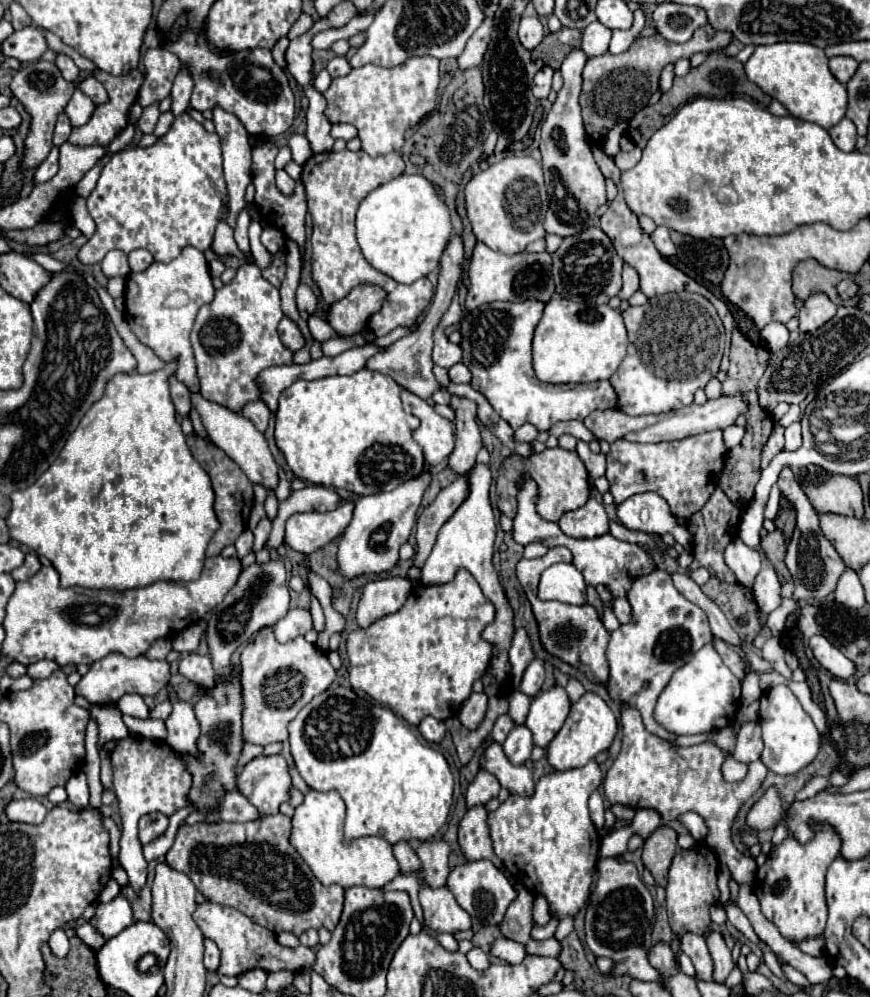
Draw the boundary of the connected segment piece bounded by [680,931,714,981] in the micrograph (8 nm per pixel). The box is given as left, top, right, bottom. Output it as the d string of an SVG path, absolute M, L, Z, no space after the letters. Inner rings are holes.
M686 931L682 937L680 937L680 951L686 953L694 967L696 967L696 975L700 979L706 979L706 981L712 981L712 959L710 959L710 953L708 953L708 945L706 945L706 939L696 935L696 933L690 933Z

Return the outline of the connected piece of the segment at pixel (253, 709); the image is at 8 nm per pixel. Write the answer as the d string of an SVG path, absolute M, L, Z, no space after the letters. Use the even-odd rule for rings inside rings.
M274 627L260 629L254 641L242 649L240 667L244 687L244 739L256 745L286 741L288 723L336 679L336 671L320 647L308 643L304 637L280 643L274 637Z

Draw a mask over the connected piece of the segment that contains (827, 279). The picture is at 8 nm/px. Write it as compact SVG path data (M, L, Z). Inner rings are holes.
M806 259L806 261L798 263L796 269L794 269L794 285L792 285L792 289L794 289L794 295L798 299L808 299L810 295L822 291L836 305L842 305L844 301L838 297L836 285L842 279L848 279L848 277L854 277L854 275L822 267L816 259Z

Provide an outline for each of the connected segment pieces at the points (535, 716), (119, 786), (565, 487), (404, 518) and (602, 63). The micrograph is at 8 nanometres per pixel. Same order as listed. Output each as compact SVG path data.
M552 687L534 697L530 713L526 717L526 727L534 735L534 745L548 747L564 725L570 711L570 699L562 687Z
M128 737L112 751L114 791L122 815L122 839L120 839L120 865L128 873L128 885L140 893L146 885L146 859L142 855L142 843L138 841L138 819L146 813L161 812L167 817L186 807L186 793L190 789L190 773L180 763L178 755L166 741L150 741L142 737Z
M562 447L546 449L538 455L530 457L520 457L520 455L510 455L498 469L498 509L500 513L508 515L510 519L516 515L516 483L520 475L530 475L536 479L540 487L540 497L538 497L538 513L546 521L558 521L566 511L574 511L582 507L588 497L590 497L590 483L588 483L588 471L578 457L576 451L566 451Z
M424 467L416 477L398 485L394 491L380 491L374 495L360 497L356 501L354 517L348 529L344 531L340 547L338 547L340 571L346 577L356 577L362 573L386 573L396 565L398 549L402 543L408 541L412 533L416 511L422 503L426 489L430 487L430 481L432 481L432 475L428 467Z
M710 25L700 27L694 37L686 43L670 43L662 39L660 35L652 37L642 37L636 39L628 51L620 55L604 53L600 57L592 57L586 61L584 67L584 87L580 95L580 105L582 105L582 119L586 125L586 133L594 141L604 141L606 133L616 121L630 119L634 117L634 103L646 101L652 93L658 91L658 77L662 69L670 63L676 63L678 59L688 59L694 53L712 53L712 51L722 51L728 47L732 41L730 31L716 31Z

